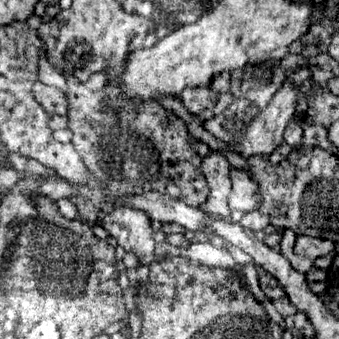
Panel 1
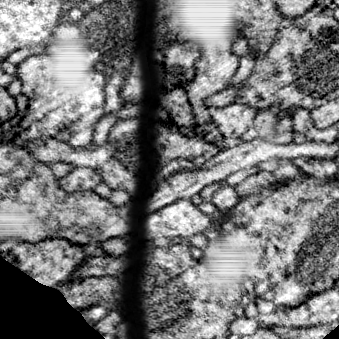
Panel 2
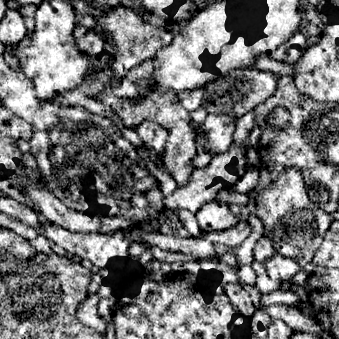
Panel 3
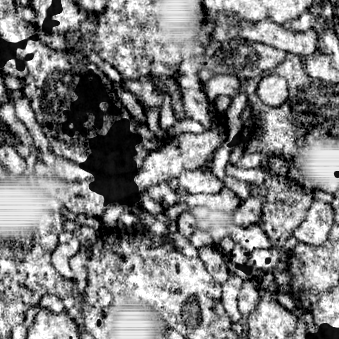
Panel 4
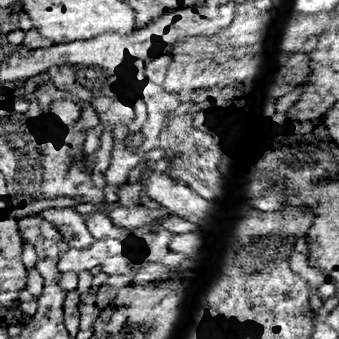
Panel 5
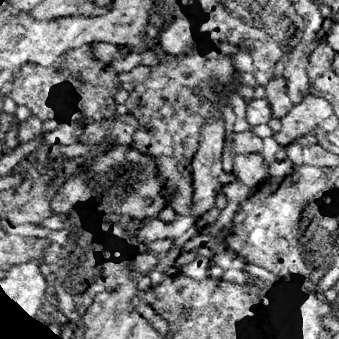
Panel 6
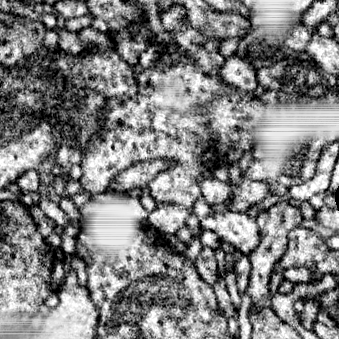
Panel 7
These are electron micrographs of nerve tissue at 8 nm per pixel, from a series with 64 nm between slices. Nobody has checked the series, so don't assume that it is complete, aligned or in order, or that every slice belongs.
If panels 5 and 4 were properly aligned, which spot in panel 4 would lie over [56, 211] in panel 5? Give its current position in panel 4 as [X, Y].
[275, 188]

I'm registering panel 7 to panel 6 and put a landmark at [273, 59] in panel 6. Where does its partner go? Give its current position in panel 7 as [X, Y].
[265, 173]

